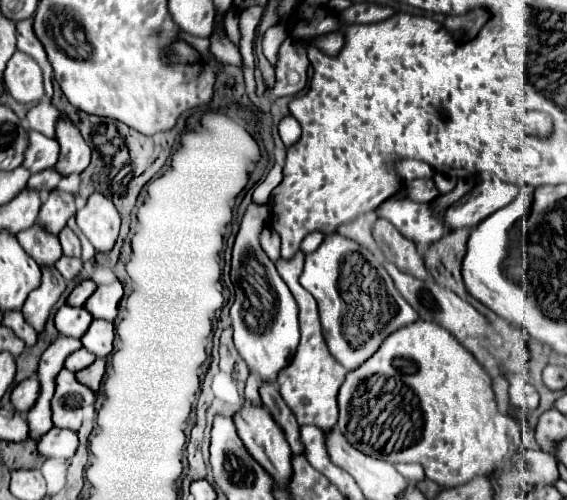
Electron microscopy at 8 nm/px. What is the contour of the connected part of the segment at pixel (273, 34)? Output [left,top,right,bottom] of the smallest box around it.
[263,21,287,67]

